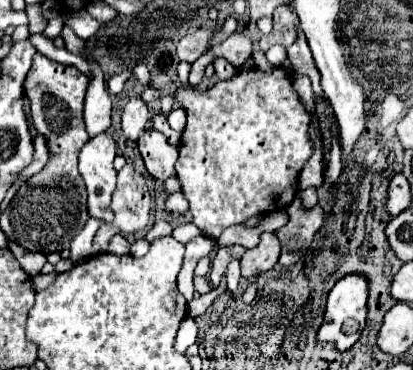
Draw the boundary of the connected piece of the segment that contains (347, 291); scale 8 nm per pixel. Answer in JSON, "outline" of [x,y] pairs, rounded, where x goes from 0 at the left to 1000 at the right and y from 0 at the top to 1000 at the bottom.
{"outline":[[[845,741],[835,751],[826,751],[806,773],[806,784],[797,789],[787,859],[782,859],[777,886],[768,892],[768,924],[811,924],[816,951],[840,951],[869,919],[869,908],[884,886],[884,859],[889,859],[889,762],[884,762],[884,746]]]}

